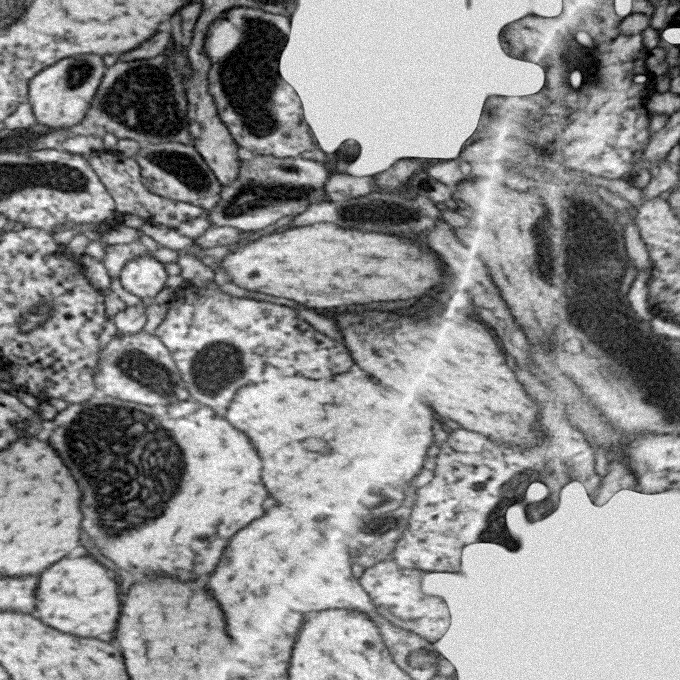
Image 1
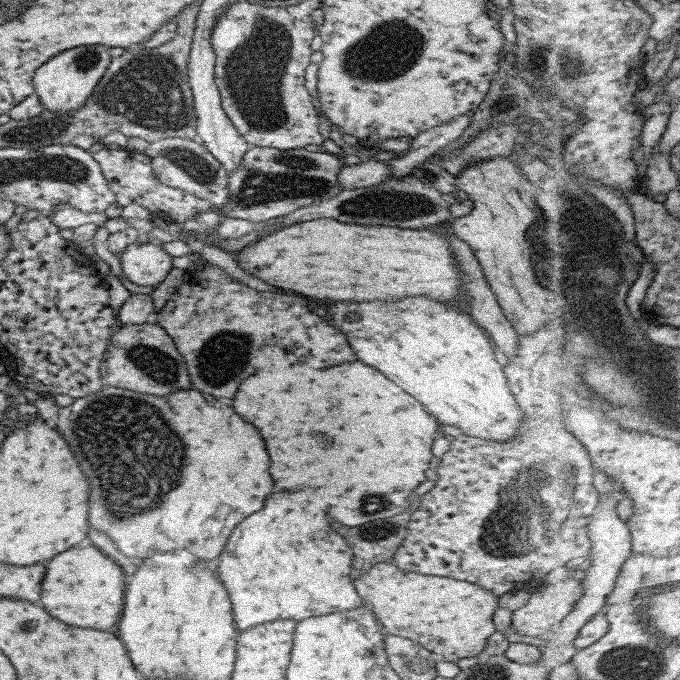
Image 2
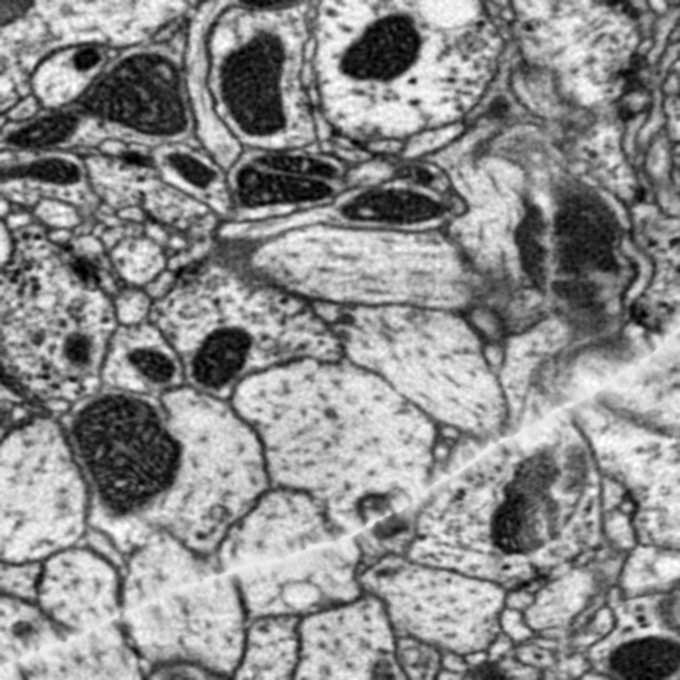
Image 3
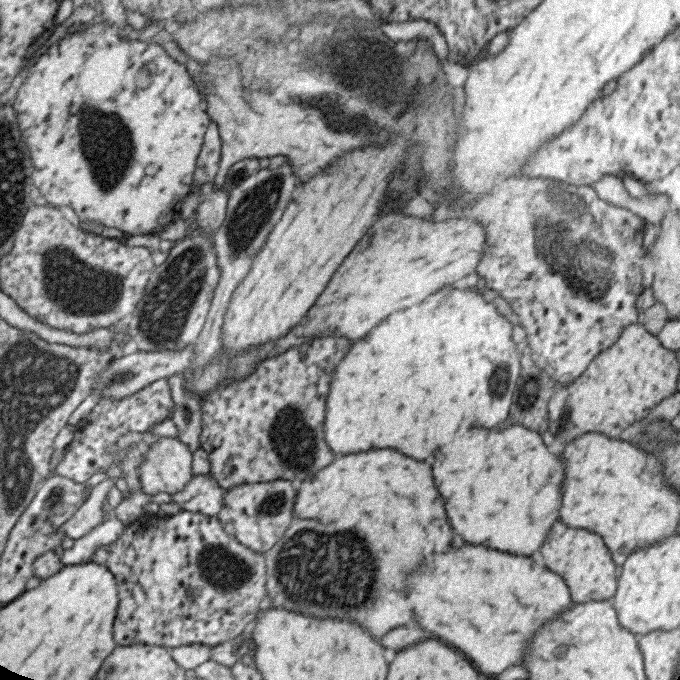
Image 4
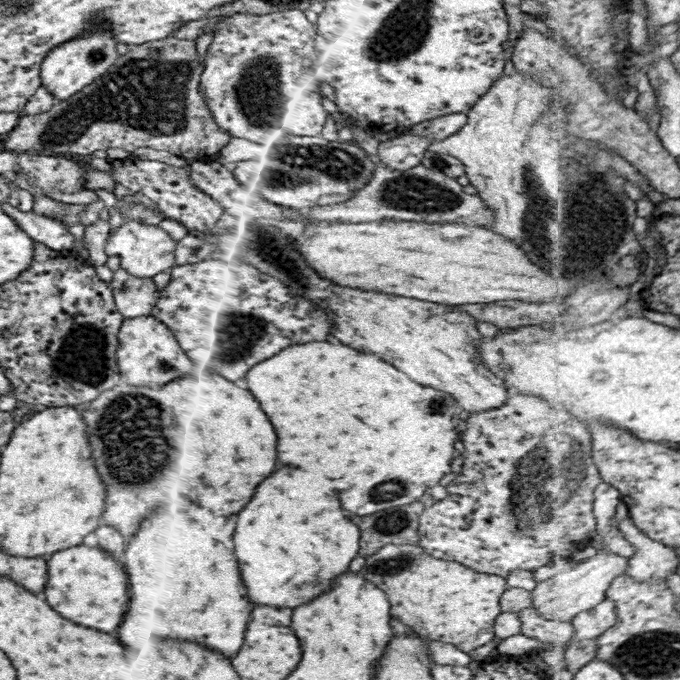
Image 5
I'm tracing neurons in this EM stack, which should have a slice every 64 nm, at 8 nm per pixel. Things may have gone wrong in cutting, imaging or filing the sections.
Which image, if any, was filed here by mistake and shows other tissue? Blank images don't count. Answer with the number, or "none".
none

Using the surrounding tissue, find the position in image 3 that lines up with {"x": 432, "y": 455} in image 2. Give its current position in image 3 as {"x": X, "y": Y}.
{"x": 426, "y": 459}

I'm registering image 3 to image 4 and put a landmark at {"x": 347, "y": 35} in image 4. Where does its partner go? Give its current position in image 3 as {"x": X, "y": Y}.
{"x": 603, "y": 200}

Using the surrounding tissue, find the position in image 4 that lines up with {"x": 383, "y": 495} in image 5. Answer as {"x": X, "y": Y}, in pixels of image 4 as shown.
{"x": 500, "y": 382}

